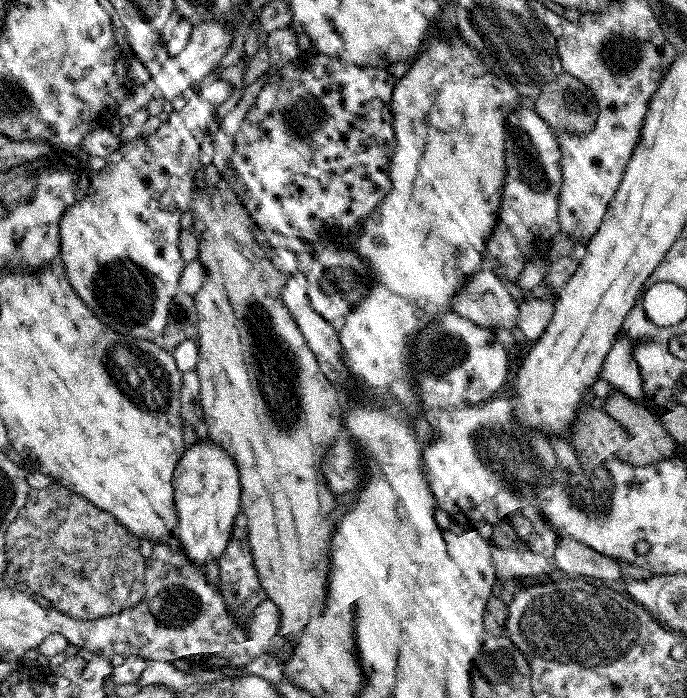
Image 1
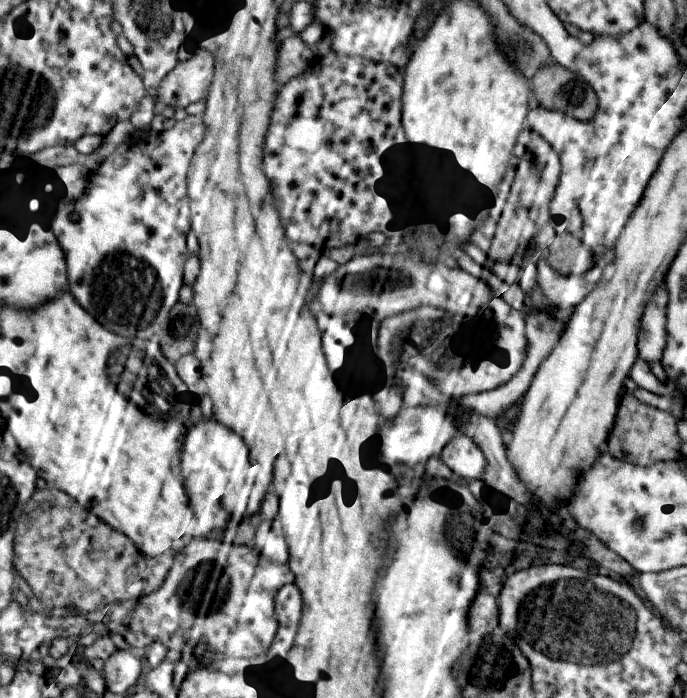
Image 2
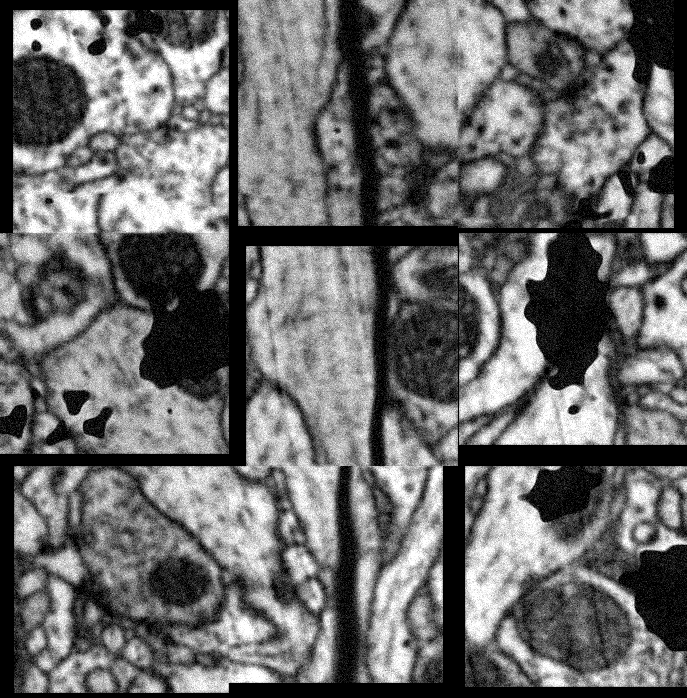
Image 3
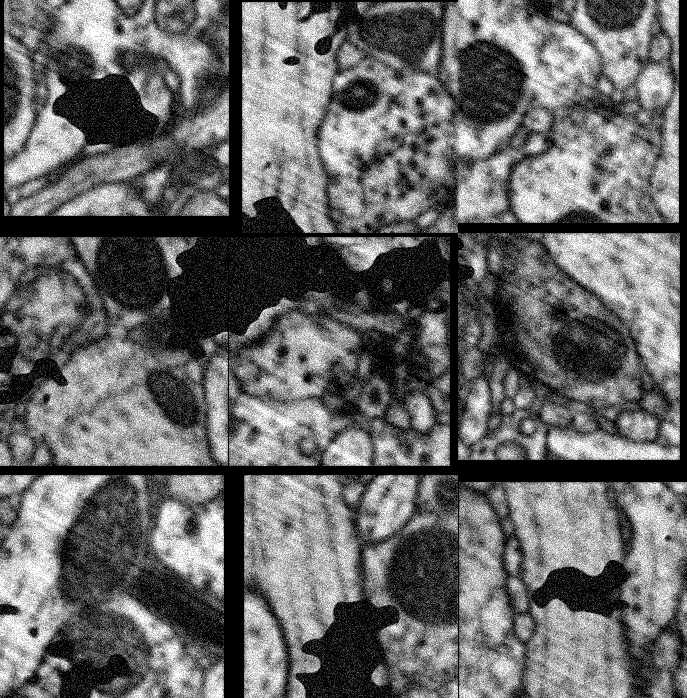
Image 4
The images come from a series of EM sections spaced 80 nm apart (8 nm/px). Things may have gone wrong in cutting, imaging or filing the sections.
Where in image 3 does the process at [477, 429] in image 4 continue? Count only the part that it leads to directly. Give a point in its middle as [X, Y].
[59, 625]

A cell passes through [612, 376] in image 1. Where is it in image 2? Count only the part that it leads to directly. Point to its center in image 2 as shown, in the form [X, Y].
[652, 343]

